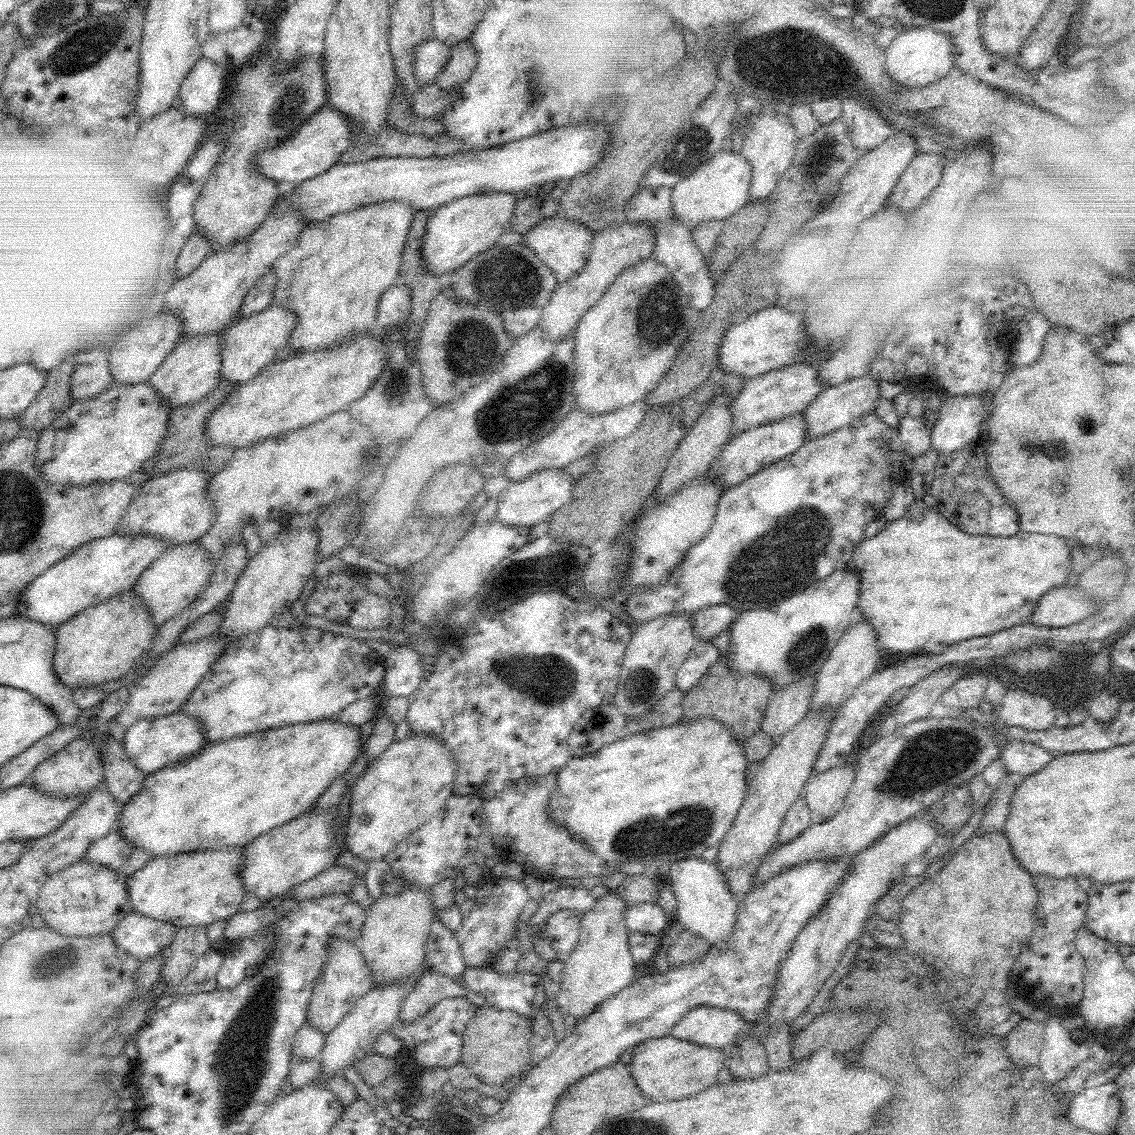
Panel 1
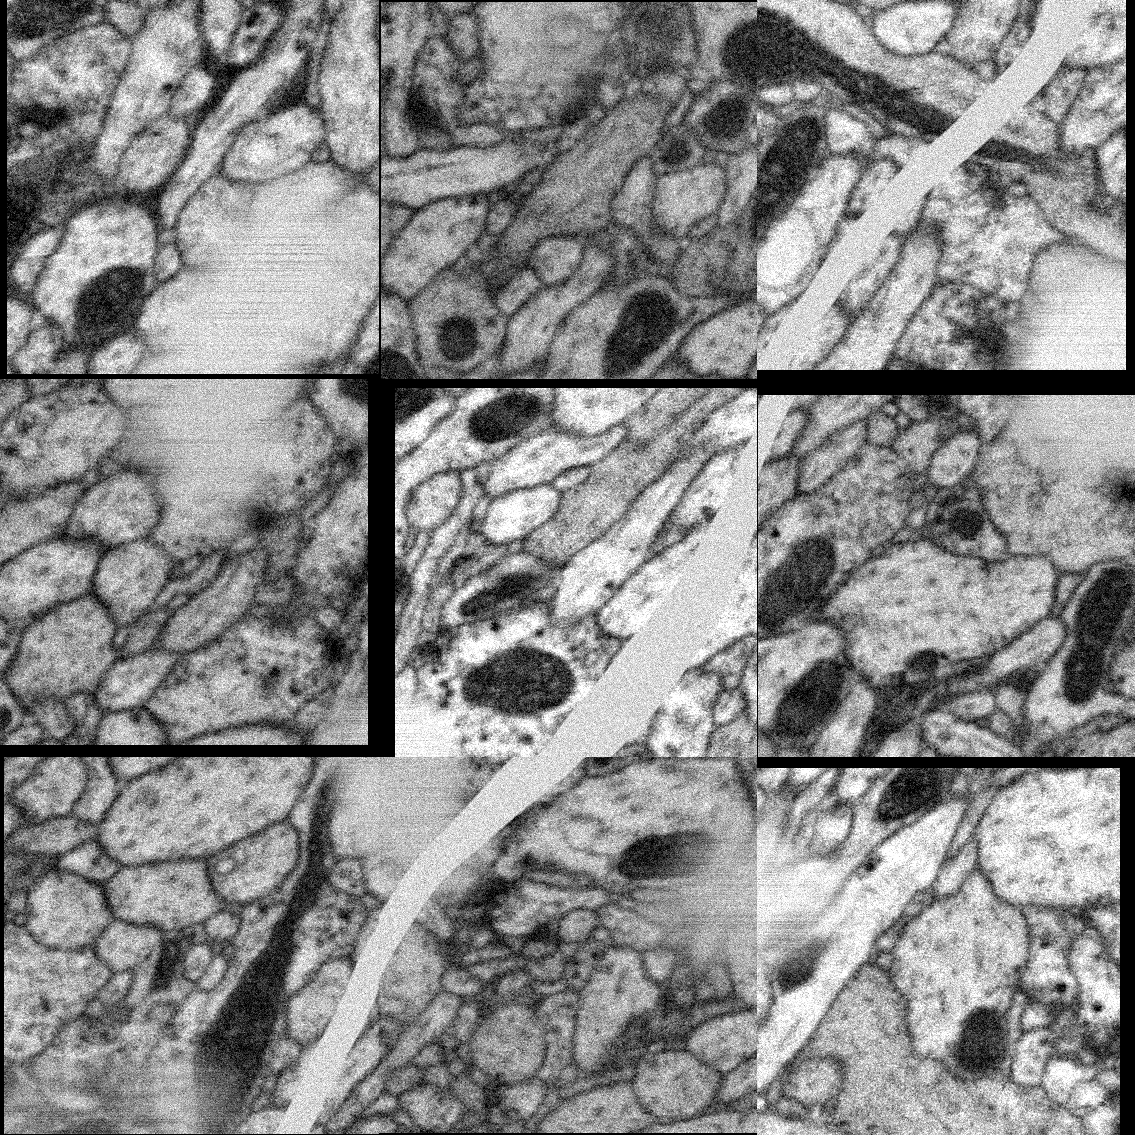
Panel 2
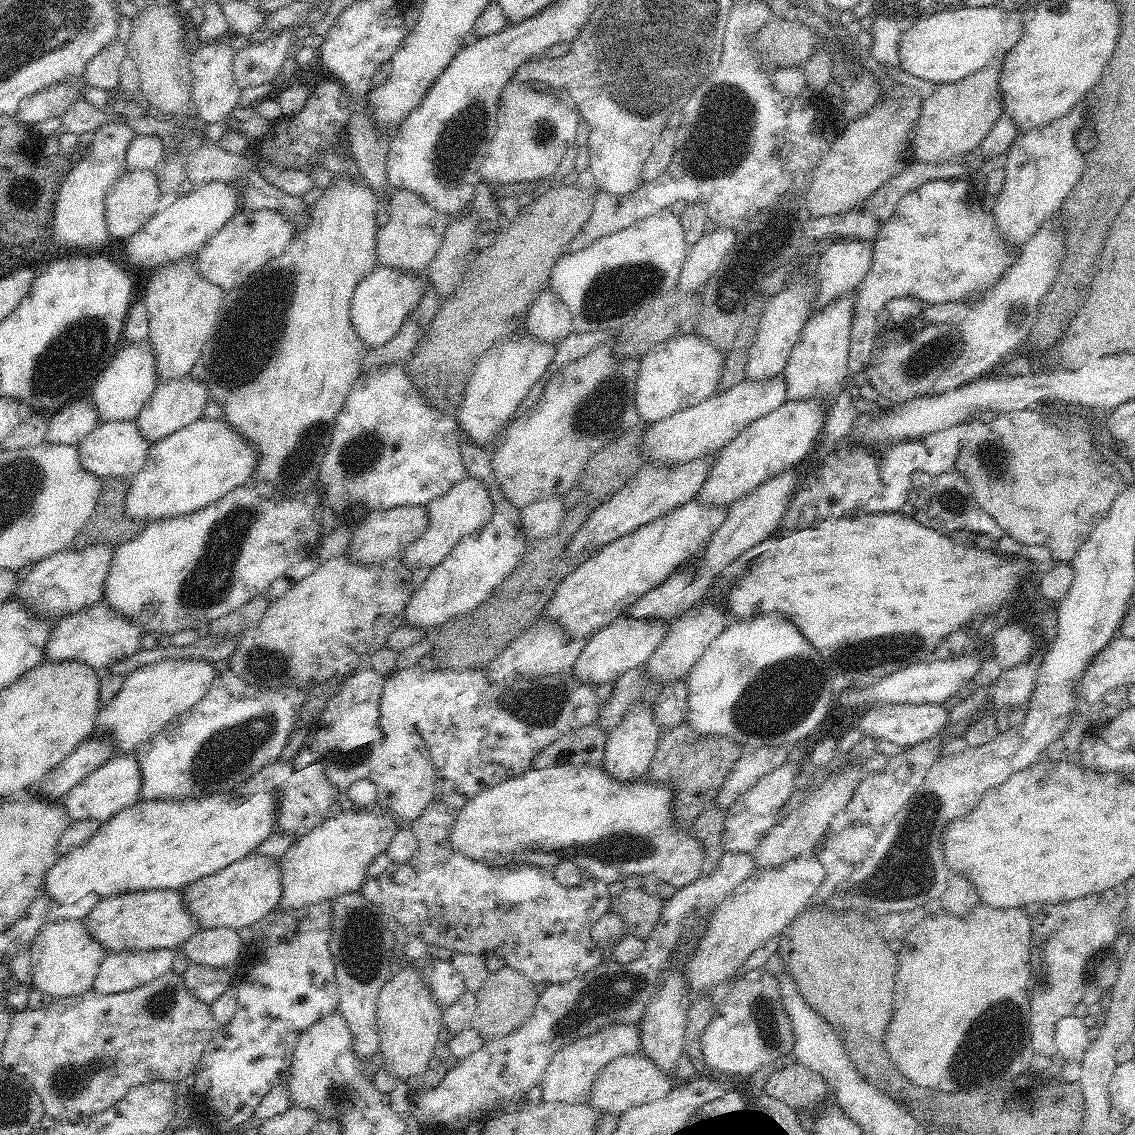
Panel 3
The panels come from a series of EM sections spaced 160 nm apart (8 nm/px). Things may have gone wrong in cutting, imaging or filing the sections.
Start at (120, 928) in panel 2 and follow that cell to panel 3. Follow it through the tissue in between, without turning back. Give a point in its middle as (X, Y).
(121, 971)

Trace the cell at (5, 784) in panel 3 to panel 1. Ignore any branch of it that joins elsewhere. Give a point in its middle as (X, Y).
(105, 642)

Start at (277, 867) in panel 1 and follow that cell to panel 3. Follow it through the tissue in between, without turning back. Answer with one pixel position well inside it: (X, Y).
(238, 896)

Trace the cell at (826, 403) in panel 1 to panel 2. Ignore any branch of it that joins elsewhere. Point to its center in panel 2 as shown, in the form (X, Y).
(819, 466)

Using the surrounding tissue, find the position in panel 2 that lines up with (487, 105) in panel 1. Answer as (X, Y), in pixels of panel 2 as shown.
(477, 98)

